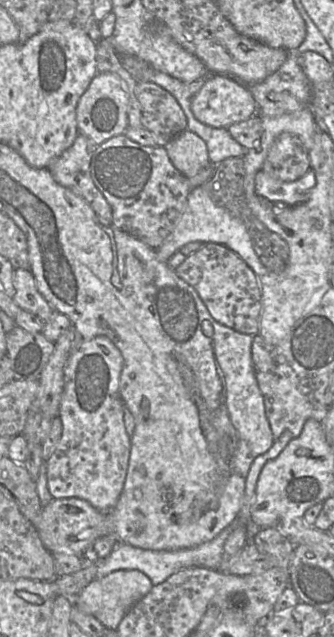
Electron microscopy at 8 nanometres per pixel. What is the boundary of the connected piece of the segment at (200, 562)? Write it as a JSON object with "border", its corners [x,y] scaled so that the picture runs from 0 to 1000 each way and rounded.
{"border":[[[680,827],[641,846],[617,852],[587,859],[539,863],[458,865],[356,852],[320,876],[299,879],[287,906],[305,907],[326,900],[353,895],[410,895],[431,900],[452,911],[461,920],[491,914],[512,903],[554,893],[623,892],[653,895],[653,890],[665,882],[671,852],[692,837],[695,829]]]}

